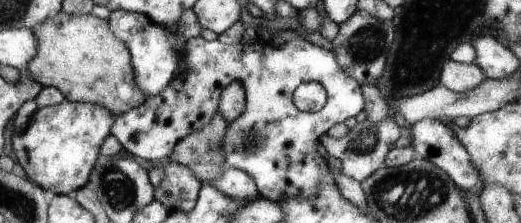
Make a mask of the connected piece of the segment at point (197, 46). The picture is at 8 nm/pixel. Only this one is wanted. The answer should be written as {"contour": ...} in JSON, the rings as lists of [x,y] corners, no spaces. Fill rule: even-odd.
{"contour":[[[202,37],[189,38],[185,42],[186,70],[177,70],[173,82],[166,86],[160,94],[150,96],[146,102],[138,108],[128,110],[126,114],[117,116],[114,120],[110,134],[114,135],[123,146],[124,152],[133,157],[147,160],[148,164],[162,164],[174,150],[174,145],[186,138],[192,132],[198,132],[204,124],[212,120],[212,116],[218,113],[218,105],[221,102],[222,93],[232,82],[240,82],[245,87],[246,112],[228,125],[222,152],[224,152],[224,166],[240,168],[247,172],[255,180],[261,198],[286,202],[290,196],[318,196],[320,194],[320,182],[334,184],[340,190],[338,183],[331,172],[328,162],[316,152],[318,136],[326,135],[326,132],[340,122],[355,117],[364,108],[364,96],[361,83],[346,74],[341,64],[334,58],[332,52],[320,48],[312,42],[294,38],[291,41],[279,44],[255,39],[254,43],[240,42],[234,45],[225,45],[220,41],[207,41]],[[304,81],[316,81],[324,86],[327,101],[316,112],[302,112],[293,99],[293,92]]]}

